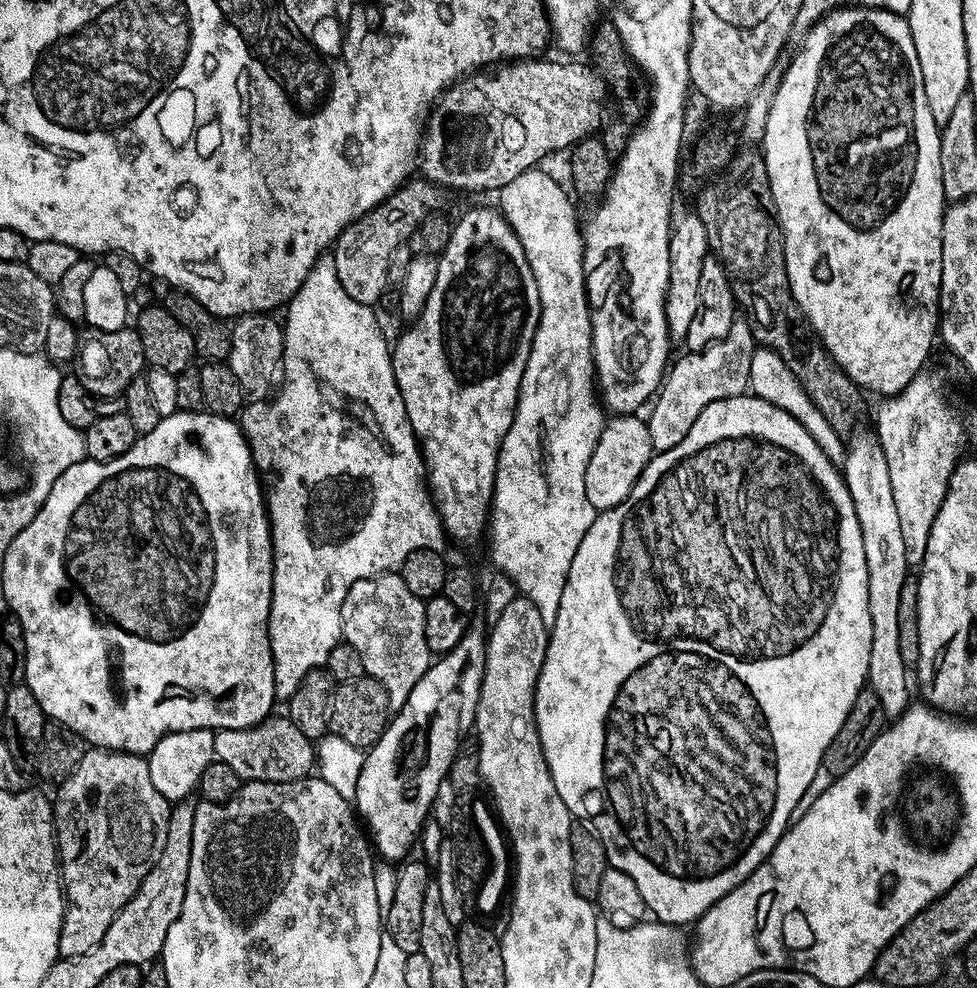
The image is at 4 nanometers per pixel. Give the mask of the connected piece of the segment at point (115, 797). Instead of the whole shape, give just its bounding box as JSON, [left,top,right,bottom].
[55,751,169,958]

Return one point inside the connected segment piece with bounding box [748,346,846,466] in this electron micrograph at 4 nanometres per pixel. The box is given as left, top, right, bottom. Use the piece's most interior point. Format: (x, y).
(770, 379)

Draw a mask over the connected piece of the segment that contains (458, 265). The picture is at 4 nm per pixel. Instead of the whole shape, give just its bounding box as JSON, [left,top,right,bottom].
[392,207,540,544]

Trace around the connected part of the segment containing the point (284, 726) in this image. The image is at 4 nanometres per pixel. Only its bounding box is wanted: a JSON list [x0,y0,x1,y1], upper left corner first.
[214,715,316,784]

